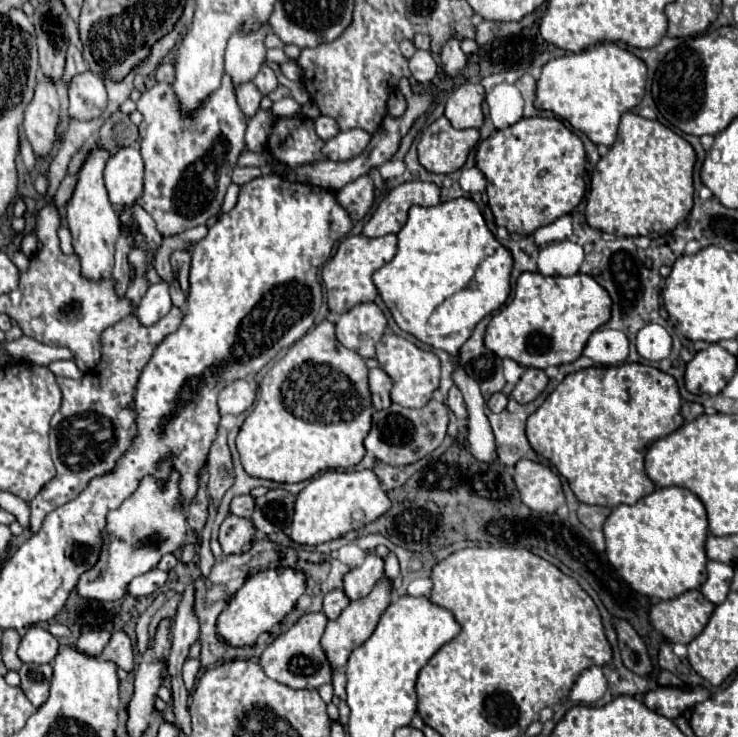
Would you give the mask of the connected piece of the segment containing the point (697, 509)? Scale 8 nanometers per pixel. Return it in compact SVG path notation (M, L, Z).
M660 487L652 495L640 499L636 505L618 505L612 509L604 523L606 555L622 579L638 593L658 599L674 599L690 589L698 589L706 581L706 551L704 543L708 537L706 509L702 501L684 487Z

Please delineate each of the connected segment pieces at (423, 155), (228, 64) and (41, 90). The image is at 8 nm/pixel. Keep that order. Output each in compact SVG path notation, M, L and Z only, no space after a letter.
M446 117L424 129L418 143L418 159L432 173L458 171L480 140L478 129L454 129Z
M264 23L256 31L238 31L228 39L224 71L232 77L234 85L252 81L266 61L264 39L270 33L270 25Z
M40 77L34 89L34 97L26 107L24 133L32 143L36 155L48 155L56 141L56 125L60 121L60 101L54 81Z

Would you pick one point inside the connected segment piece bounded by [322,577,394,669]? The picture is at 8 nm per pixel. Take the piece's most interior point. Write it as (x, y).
(357, 622)

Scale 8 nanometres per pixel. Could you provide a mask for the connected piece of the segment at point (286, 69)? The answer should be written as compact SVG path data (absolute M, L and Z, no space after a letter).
M289 61L288 63L282 64L280 71L282 71L284 77L288 77L290 80L298 81L300 77L302 77L302 69L300 69L295 61Z

